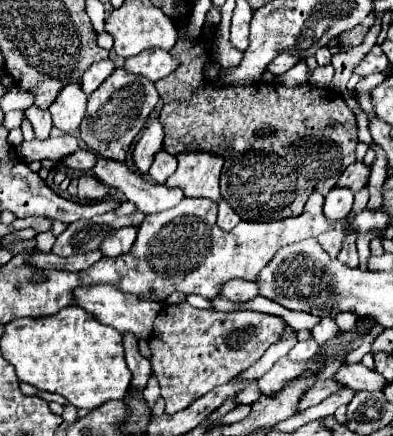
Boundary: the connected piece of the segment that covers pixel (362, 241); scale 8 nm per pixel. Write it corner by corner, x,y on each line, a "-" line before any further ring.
375,233
361,234
357,237
357,251
359,254
359,269
367,269
367,257
369,257
369,243
377,235

